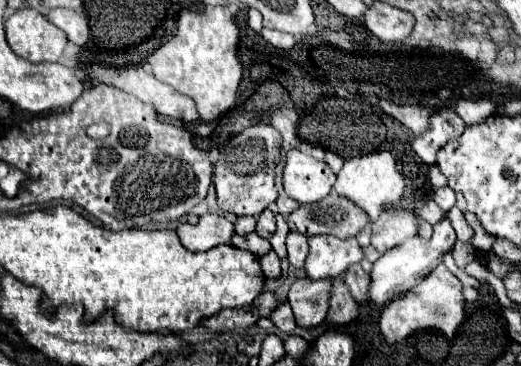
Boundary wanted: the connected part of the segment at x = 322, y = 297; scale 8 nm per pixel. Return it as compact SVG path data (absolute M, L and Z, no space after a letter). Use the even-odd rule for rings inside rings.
M298 279L296 291L288 293L288 303L294 311L296 323L302 329L316 329L326 321L328 315L328 301L332 295L332 281L330 279Z

